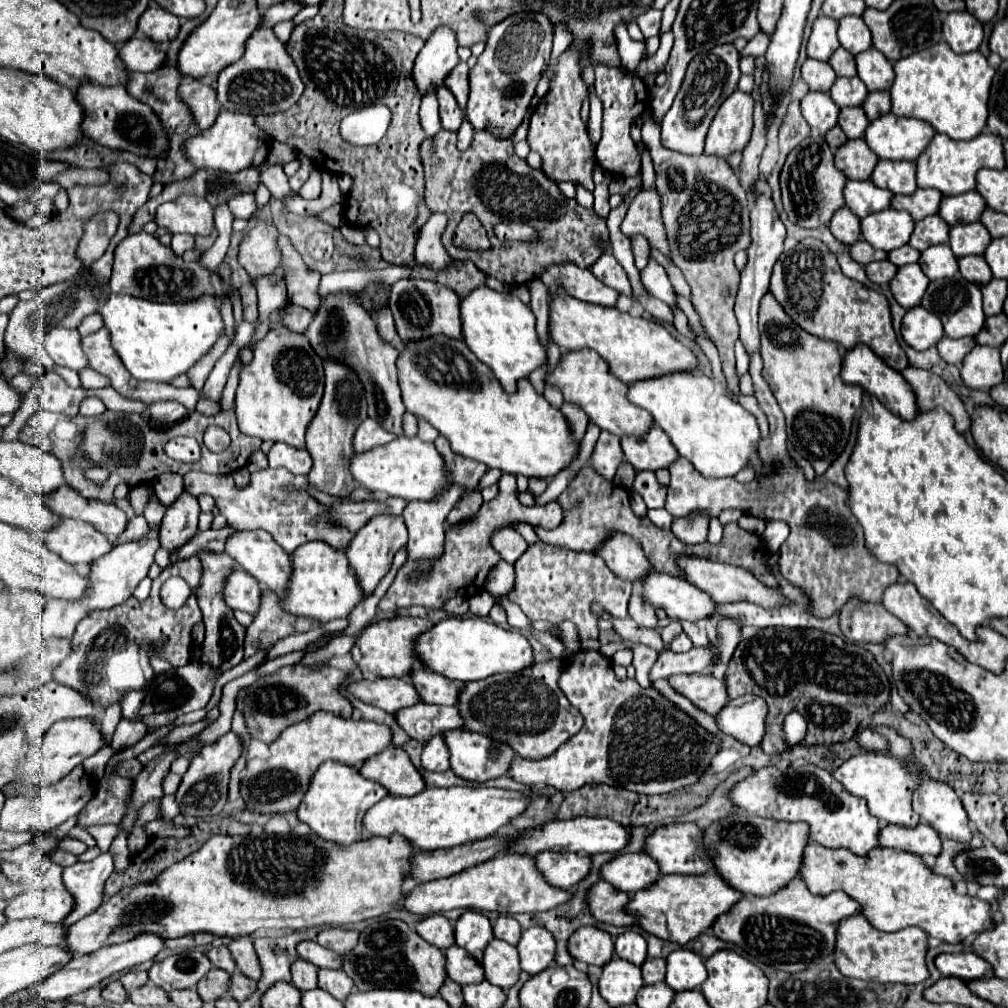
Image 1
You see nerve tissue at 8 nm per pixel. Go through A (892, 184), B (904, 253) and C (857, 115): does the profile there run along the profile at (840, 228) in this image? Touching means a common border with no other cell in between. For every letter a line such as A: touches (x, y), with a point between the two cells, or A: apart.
A: apart
B: apart
C: apart

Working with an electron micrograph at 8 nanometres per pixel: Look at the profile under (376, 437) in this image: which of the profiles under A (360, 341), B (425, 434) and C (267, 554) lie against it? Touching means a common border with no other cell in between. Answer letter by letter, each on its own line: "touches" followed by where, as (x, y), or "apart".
A: touches (383, 427)
B: apart
C: apart

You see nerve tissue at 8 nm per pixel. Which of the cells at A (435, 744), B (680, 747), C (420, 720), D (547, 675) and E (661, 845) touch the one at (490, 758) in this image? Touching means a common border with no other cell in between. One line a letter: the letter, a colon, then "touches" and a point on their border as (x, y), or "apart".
A: touches (447, 749)
B: touches (510, 763)
C: touches (452, 729)
D: touches (491, 738)
E: apart

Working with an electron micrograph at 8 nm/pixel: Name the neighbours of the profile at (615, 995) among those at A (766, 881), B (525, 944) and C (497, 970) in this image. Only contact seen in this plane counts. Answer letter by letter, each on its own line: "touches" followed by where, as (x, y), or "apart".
A: apart
B: apart
C: apart

